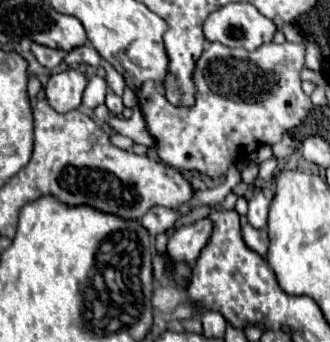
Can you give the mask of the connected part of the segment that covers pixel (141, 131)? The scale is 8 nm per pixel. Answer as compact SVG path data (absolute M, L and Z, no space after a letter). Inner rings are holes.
M104 104L94 110L94 116L102 118L104 122L108 122L118 134L128 136L130 140L134 140L134 144L142 144L142 146L148 146L148 148L156 146L156 138L148 132L146 118L144 118L144 114L142 114L142 110L138 106L136 106L136 112L130 118L108 116L108 110L106 110Z

